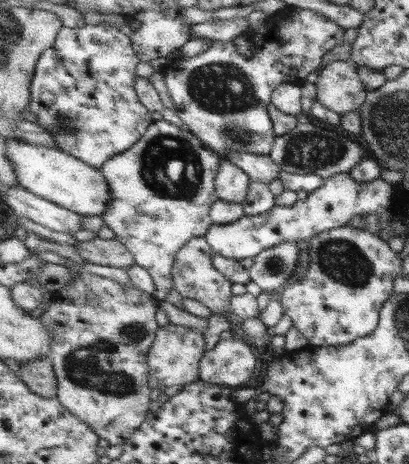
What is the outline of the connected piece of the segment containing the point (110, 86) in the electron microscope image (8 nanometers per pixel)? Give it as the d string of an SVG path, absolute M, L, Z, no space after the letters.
M109 22L75 28L65 26L58 42L40 59L31 88L33 102L29 110L37 115L39 125L47 127L55 137L59 150L101 169L111 158L139 143L154 122L152 111L143 103L137 90L137 67L141 61L131 37Z

